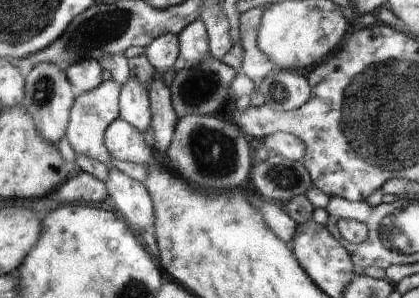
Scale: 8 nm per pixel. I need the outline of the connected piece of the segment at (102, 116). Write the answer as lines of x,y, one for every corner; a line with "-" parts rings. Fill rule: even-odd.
103,81
97,88
84,92
73,107
73,113
69,116
68,131
65,133
68,143
72,145
78,155
88,155
90,159
102,161
109,169
112,169
112,158
104,143
106,128
112,121
119,117
119,93
121,88
116,83

